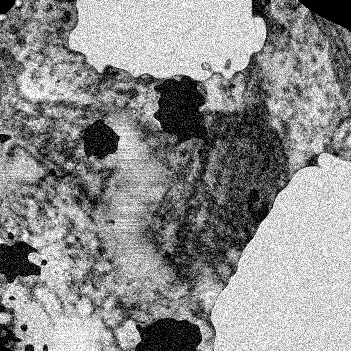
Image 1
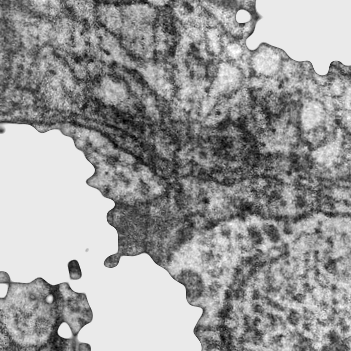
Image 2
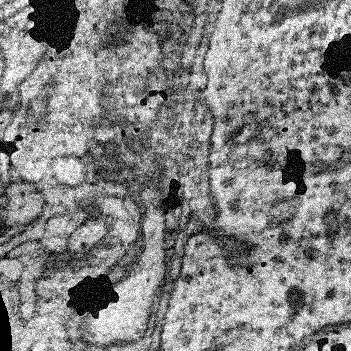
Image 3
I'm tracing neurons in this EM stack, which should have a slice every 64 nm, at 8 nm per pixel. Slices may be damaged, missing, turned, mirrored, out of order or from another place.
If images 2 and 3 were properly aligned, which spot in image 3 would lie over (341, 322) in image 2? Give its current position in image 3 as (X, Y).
(307, 39)

